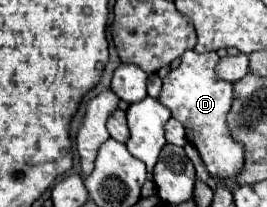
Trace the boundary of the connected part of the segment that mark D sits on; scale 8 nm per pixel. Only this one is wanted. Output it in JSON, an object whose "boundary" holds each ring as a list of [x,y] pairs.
{"boundary":[[[186,51],[182,55],[182,63],[172,69],[162,79],[162,91],[160,91],[160,103],[166,105],[174,119],[178,119],[186,129],[186,139],[198,149],[208,173],[216,179],[228,179],[236,177],[244,165],[244,147],[238,145],[228,131],[226,115],[230,111],[234,91],[232,83],[218,79],[216,65],[220,61],[220,55],[216,51],[210,53],[194,53]]]}

